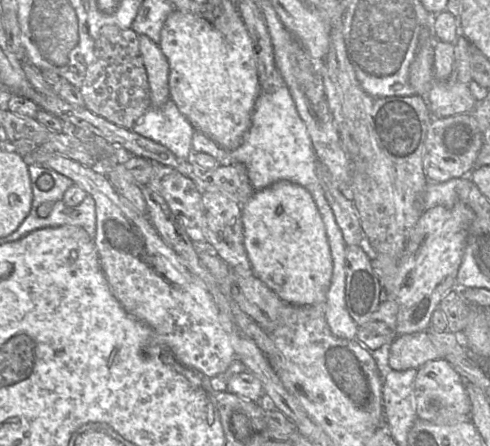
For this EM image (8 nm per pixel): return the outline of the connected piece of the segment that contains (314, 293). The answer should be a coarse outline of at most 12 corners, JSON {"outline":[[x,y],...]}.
{"outline":[[302,186],[242,206],[253,274],[287,304],[323,305],[333,262]]}

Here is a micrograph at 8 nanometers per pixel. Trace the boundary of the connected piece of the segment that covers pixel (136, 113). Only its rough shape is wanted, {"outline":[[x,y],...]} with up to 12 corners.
{"outline":[[103,26],[79,90],[132,129],[152,107],[139,35]]}

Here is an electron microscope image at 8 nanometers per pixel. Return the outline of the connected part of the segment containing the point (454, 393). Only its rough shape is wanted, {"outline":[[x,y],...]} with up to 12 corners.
{"outline":[[445,359],[417,369],[418,419],[471,418],[465,380]]}

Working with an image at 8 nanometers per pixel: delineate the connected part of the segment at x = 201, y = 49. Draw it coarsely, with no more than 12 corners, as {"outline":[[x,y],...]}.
{"outline":[[174,10],[159,47],[170,100],[227,150],[262,91],[254,42]]}

